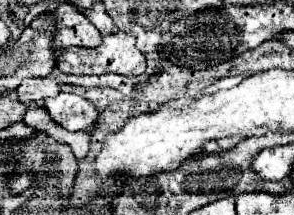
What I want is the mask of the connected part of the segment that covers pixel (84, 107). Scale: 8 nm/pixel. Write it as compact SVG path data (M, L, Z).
M60 93L58 97L44 99L44 107L50 117L68 131L86 131L96 123L96 107L80 95Z

